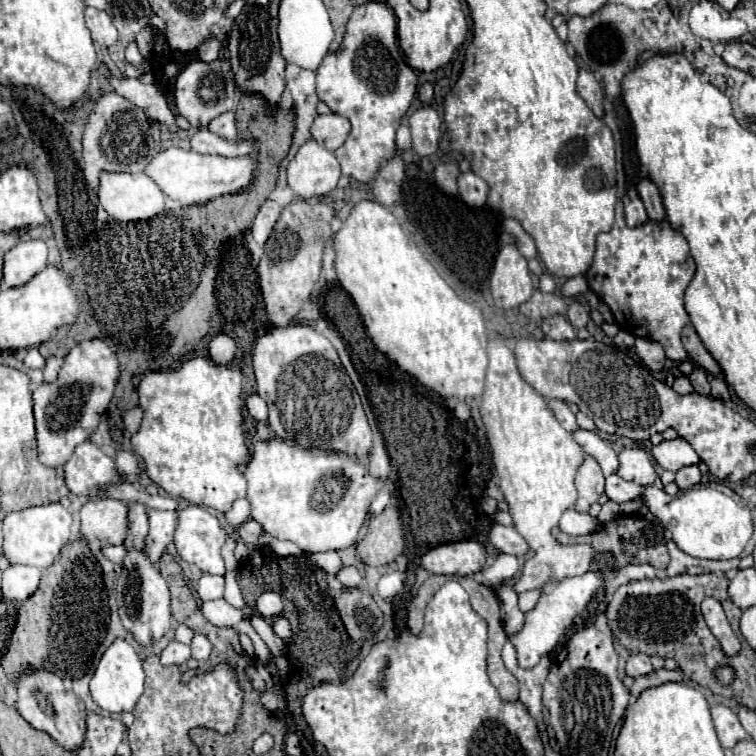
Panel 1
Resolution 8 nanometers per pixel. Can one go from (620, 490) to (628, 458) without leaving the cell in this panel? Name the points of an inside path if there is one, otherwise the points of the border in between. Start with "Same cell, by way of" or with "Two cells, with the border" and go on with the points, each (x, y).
Two cells, with the border (615, 473), (619, 475), (619, 477), (622, 477), (624, 480), (633, 481), (633, 483), (639, 484), (640, 486), (644, 486)

